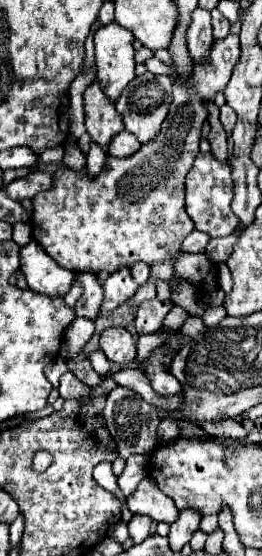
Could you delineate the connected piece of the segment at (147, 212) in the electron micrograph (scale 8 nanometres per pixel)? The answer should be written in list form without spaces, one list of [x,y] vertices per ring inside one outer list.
[[[227,36],[221,40],[213,40],[207,60],[195,62],[193,70],[187,78],[177,76],[173,80],[173,102],[169,106],[169,114],[161,126],[161,132],[151,142],[143,144],[141,150],[129,158],[113,158],[109,156],[105,162],[103,172],[97,178],[89,178],[83,172],[73,172],[65,166],[61,166],[55,172],[55,186],[47,192],[39,192],[33,198],[33,240],[39,242],[39,246],[55,260],[59,266],[71,270],[71,272],[115,272],[121,266],[133,266],[135,262],[143,260],[147,264],[159,262],[159,260],[171,260],[175,258],[175,274],[171,280],[187,280],[195,284],[199,290],[199,296],[213,292],[219,288],[217,282],[217,266],[209,262],[205,254],[179,254],[181,240],[193,230],[193,222],[185,212],[185,176],[193,166],[195,156],[199,154],[199,140],[201,140],[201,126],[207,120],[207,100],[215,100],[215,96],[225,90],[233,66],[237,64],[241,54],[239,38]]]

